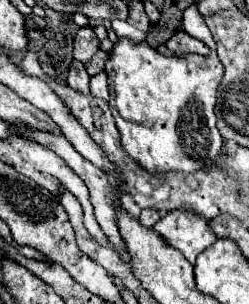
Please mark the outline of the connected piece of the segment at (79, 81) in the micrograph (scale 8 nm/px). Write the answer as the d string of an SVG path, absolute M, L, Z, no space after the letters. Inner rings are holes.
M73 61L71 69L69 69L69 77L67 77L69 87L83 93L83 95L89 95L89 79L91 77L89 77L85 65L81 61Z

